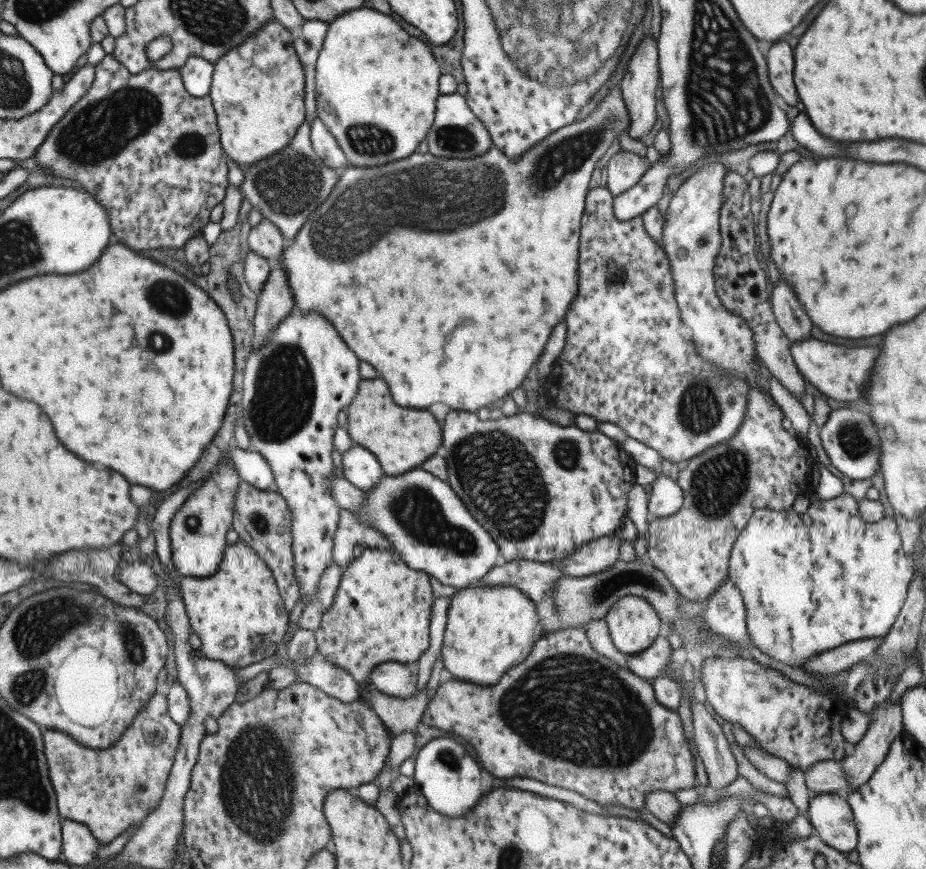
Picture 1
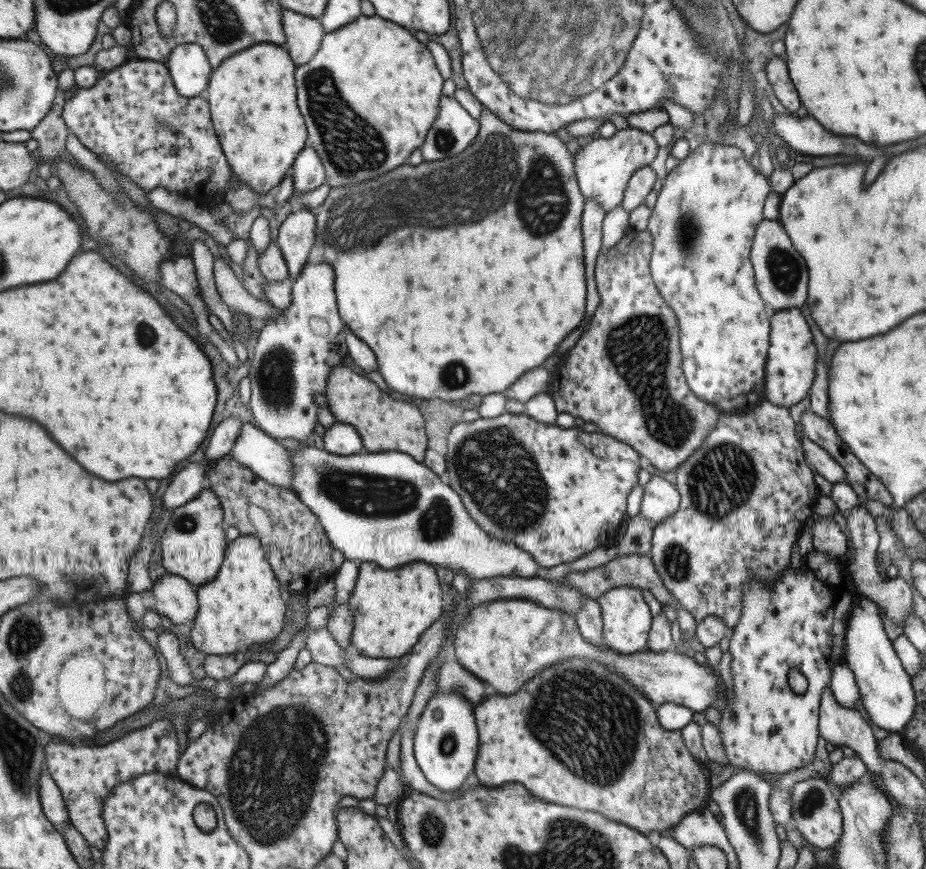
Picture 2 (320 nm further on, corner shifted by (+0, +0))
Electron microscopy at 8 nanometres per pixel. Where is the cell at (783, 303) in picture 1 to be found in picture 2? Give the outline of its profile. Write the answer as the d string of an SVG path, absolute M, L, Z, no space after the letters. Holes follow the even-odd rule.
M761 219L754 230L749 251L749 260L754 272L754 283L770 312L799 308L806 300L807 269L801 255L794 250L790 238L779 220Z

